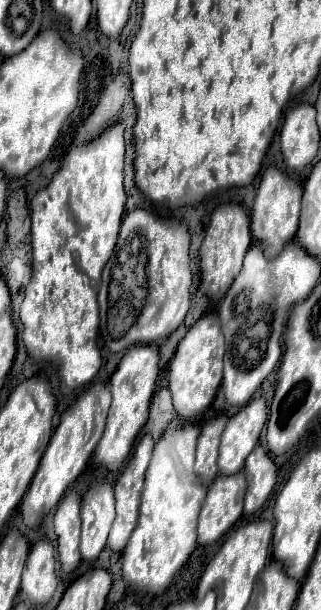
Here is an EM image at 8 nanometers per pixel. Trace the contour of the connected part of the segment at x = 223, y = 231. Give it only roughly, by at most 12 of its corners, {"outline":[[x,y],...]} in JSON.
{"outline":[[236,202],[216,208],[200,248],[202,290],[222,300],[252,242]]}

